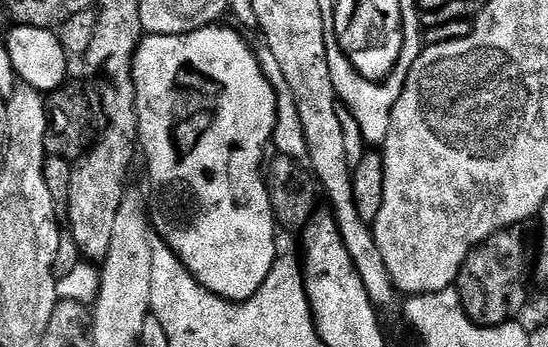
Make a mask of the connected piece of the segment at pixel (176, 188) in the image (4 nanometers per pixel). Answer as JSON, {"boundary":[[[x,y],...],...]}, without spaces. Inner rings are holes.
{"boundary":[[[203,29],[203,30],[201,30],[201,31],[189,31],[189,32],[188,32],[188,33],[184,33],[184,34],[183,34],[183,35],[181,35],[181,36],[180,36],[180,37],[146,37],[146,38],[143,38],[143,40],[142,40],[142,44],[141,44],[141,45],[139,45],[139,47],[138,47],[138,48],[137,48],[137,49],[136,49],[136,53],[135,53],[135,54],[134,54],[134,85],[135,85],[135,87],[136,87],[136,113],[137,113],[137,114],[138,114],[138,142],[139,142],[139,144],[140,144],[140,151],[141,151],[141,154],[142,154],[142,151],[143,151],[143,153],[144,153],[144,154],[146,154],[146,167],[147,167],[147,169],[148,169],[148,170],[150,170],[150,195],[149,195],[149,191],[148,191],[148,218],[149,218],[149,221],[150,221],[150,225],[151,225],[151,228],[152,228],[152,231],[153,231],[153,234],[154,234],[154,235],[155,235],[155,236],[157,236],[157,238],[158,238],[158,239],[159,239],[159,240],[161,240],[161,242],[163,242],[163,243],[165,243],[165,244],[166,244],[166,246],[167,246],[167,247],[170,247],[170,248],[171,248],[171,249],[172,249],[172,250],[174,250],[174,252],[175,252],[175,253],[176,253],[176,257],[177,257],[177,258],[178,258],[178,259],[179,259],[179,260],[180,260],[180,262],[182,262],[182,263],[183,263],[183,265],[184,265],[184,266],[185,266],[185,267],[186,267],[186,268],[187,268],[187,269],[188,269],[188,273],[192,273],[192,277],[196,277],[196,281],[197,281],[197,282],[198,282],[198,283],[199,283],[199,284],[200,284],[200,286],[201,286],[201,287],[203,287],[203,288],[204,288],[204,289],[208,289],[208,290],[209,290],[209,291],[211,291],[211,293],[212,293],[212,294],[214,294],[214,295],[219,295],[219,296],[220,296],[220,298],[221,298],[221,299],[228,299],[228,300],[230,300],[230,302],[231,302],[231,303],[242,303],[242,302],[244,302],[244,300],[246,300],[246,299],[250,299],[250,298],[252,298],[252,297],[253,297],[253,295],[255,295],[255,294],[256,294],[256,293],[257,293],[257,292],[258,292],[258,290],[259,290],[259,289],[260,289],[260,285],[264,285],[264,281],[265,281],[265,280],[266,280],[266,278],[267,278],[267,277],[268,277],[268,273],[269,273],[269,272],[270,272],[270,270],[271,270],[271,269],[272,269],[272,265],[273,265],[273,264],[274,264],[274,260],[275,260],[275,259],[277,259],[277,258],[278,258],[278,256],[279,256],[279,254],[280,254],[280,248],[278,248],[278,239],[277,239],[277,237],[276,237],[276,236],[274,236],[274,231],[275,231],[275,232],[276,232],[276,224],[275,224],[275,222],[274,222],[274,210],[273,210],[273,209],[272,209],[272,205],[271,205],[271,204],[270,204],[270,190],[269,190],[269,189],[268,189],[268,188],[266,188],[266,180],[265,180],[265,178],[264,178],[264,159],[263,159],[263,163],[262,163],[262,154],[264,154],[264,153],[265,153],[265,151],[266,151],[266,147],[267,147],[267,151],[268,151],[268,144],[269,144],[269,143],[270,143],[270,142],[271,142],[271,140],[273,140],[273,138],[274,138],[274,126],[275,126],[275,125],[276,125],[276,113],[277,113],[277,112],[278,112],[278,98],[277,98],[277,97],[276,97],[276,93],[275,93],[275,92],[274,92],[274,90],[273,90],[273,89],[272,89],[272,85],[271,85],[271,84],[270,84],[270,82],[269,82],[269,81],[268,81],[268,77],[264,77],[264,73],[263,73],[263,72],[262,72],[262,59],[261,59],[261,58],[259,58],[259,56],[257,56],[257,57],[256,57],[256,56],[254,56],[254,51],[253,51],[253,49],[252,49],[252,48],[250,48],[250,47],[249,47],[249,45],[248,45],[248,44],[246,44],[246,43],[245,43],[245,41],[244,41],[244,40],[242,40],[242,39],[238,39],[238,35],[237,35],[237,33],[236,33],[236,32],[234,32],[234,31],[214,31],[214,30],[218,30],[218,29]]]}

